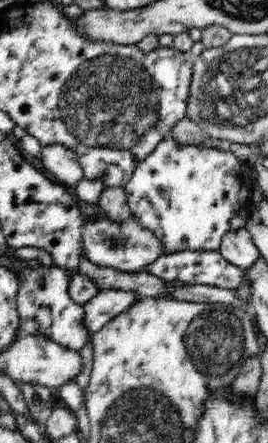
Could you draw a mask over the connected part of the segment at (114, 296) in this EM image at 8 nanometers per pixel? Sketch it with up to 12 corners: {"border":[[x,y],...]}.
{"border":[[100,290],[83,306],[82,324],[100,331],[139,299],[133,291]]}

